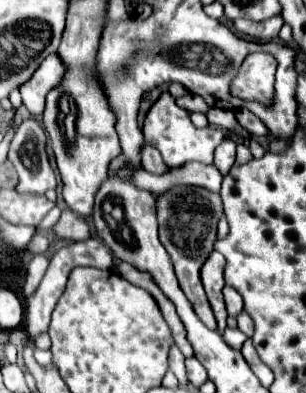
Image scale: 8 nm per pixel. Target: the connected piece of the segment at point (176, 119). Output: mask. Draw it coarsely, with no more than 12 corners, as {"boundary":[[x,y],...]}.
{"boundary":[[165,91],[143,119],[143,137],[167,165],[213,163],[227,137],[197,129]]}

